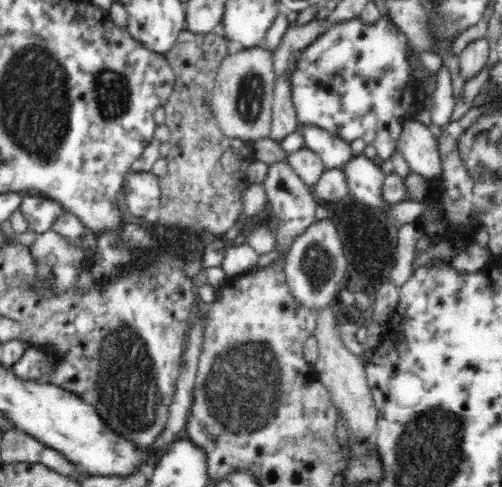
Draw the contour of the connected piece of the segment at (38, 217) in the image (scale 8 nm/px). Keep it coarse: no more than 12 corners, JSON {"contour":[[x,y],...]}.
{"contour":[[25,195],[19,210],[27,231],[52,228],[64,208],[49,198]]}

